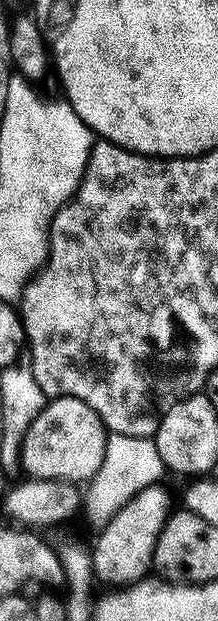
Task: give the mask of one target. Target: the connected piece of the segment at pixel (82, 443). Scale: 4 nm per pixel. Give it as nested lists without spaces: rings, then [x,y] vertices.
[[[55,396],[46,402],[22,442],[21,471],[35,480],[89,482],[100,470],[108,429],[96,410],[75,396]]]

